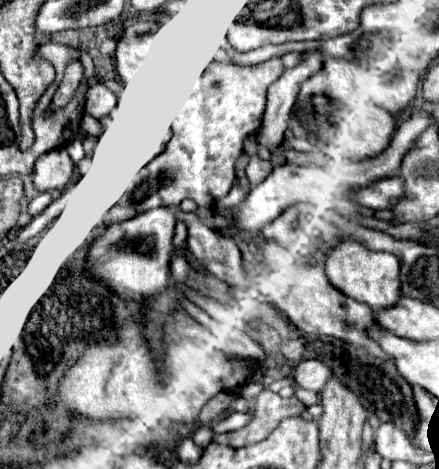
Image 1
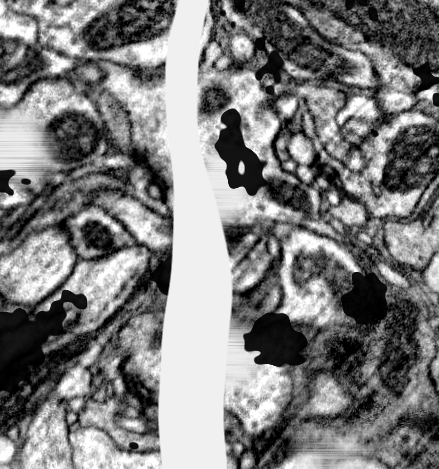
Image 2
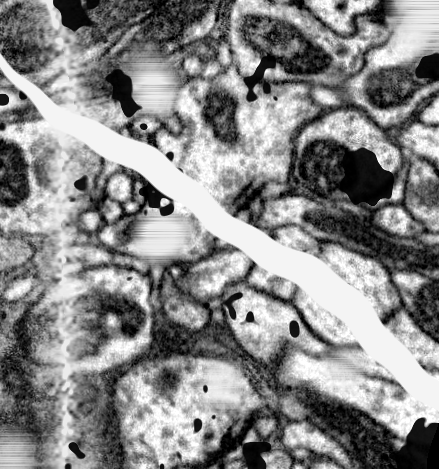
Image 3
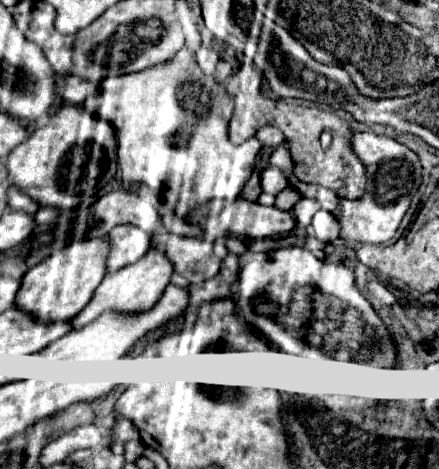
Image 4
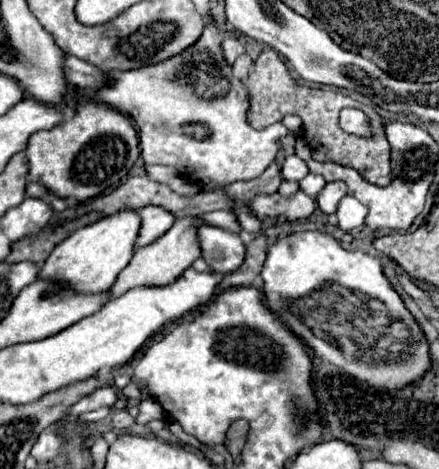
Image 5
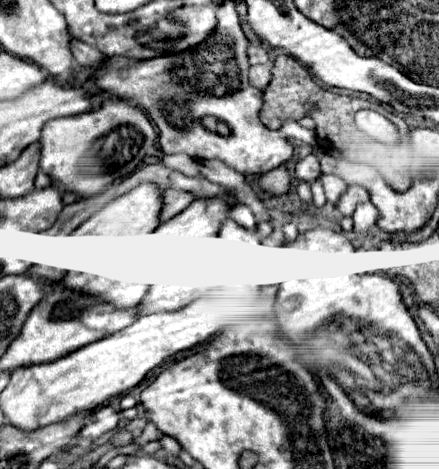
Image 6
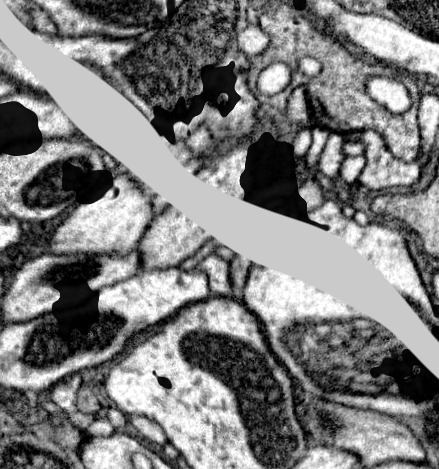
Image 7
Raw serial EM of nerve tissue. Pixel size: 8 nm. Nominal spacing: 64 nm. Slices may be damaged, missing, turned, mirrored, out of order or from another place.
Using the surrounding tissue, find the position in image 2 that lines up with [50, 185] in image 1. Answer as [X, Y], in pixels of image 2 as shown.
[359, 227]

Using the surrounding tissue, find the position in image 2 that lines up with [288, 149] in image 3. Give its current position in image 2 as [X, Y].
[112, 124]

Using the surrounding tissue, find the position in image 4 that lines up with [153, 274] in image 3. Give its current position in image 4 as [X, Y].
[239, 256]

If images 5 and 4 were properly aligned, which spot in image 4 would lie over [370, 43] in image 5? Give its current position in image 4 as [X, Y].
[348, 55]

